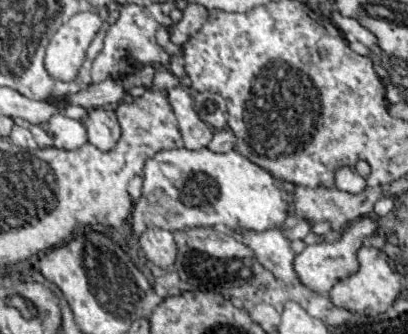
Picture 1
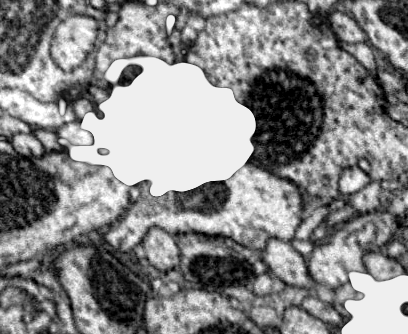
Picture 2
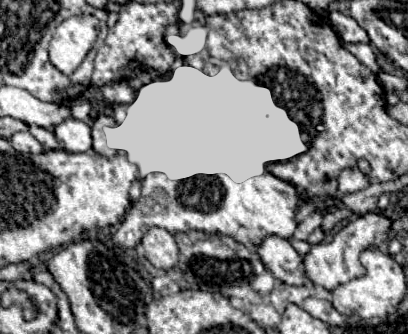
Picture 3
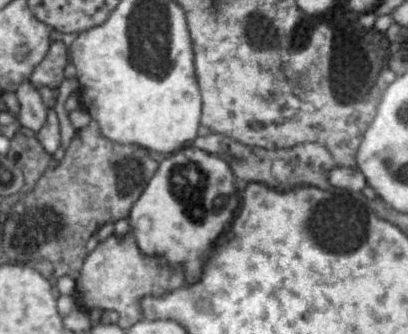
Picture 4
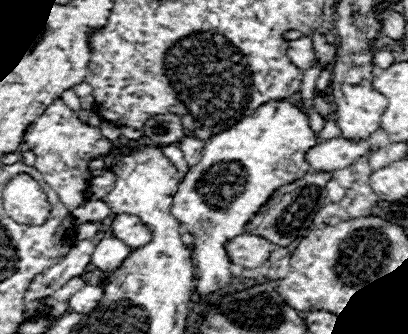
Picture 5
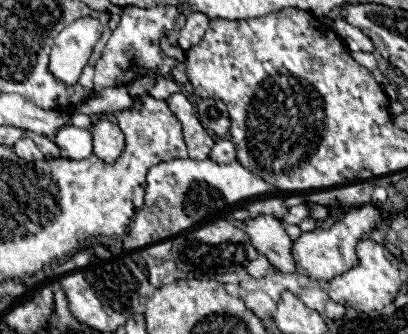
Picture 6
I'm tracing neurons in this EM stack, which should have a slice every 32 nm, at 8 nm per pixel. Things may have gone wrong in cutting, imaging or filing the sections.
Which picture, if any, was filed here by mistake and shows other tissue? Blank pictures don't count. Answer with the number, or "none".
4

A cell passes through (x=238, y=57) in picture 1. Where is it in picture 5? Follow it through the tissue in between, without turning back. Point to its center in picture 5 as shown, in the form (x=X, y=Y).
(x=214, y=54)

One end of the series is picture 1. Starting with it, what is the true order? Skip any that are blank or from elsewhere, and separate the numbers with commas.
1, 6, 3, 2, 5

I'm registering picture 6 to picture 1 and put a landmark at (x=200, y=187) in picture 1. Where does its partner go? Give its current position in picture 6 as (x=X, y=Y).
(x=206, y=201)

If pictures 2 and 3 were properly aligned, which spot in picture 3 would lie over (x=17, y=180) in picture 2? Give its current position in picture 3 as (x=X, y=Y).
(x=17, y=180)

